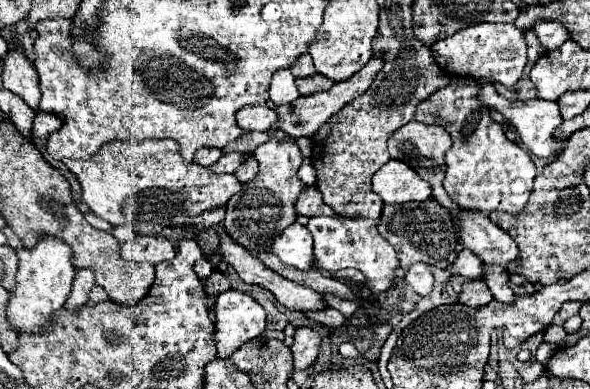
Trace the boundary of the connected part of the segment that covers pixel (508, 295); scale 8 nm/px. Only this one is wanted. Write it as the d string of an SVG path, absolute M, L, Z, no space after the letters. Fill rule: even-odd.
M484 266L484 282L488 284L490 292L494 294L494 300L502 304L516 302L516 294L512 292L508 284L508 272L500 266Z

